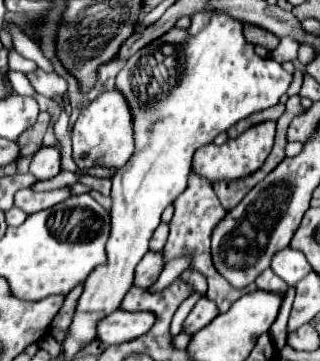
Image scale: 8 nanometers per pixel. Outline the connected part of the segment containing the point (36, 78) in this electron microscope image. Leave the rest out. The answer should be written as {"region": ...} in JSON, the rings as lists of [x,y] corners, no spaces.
{"region":[[[35,70],[35,72],[29,72],[25,74],[27,80],[31,82],[31,86],[35,88],[37,94],[43,94],[47,98],[55,98],[55,96],[63,96],[65,90],[67,90],[67,82],[53,74],[53,72],[45,72],[45,70]]]}

